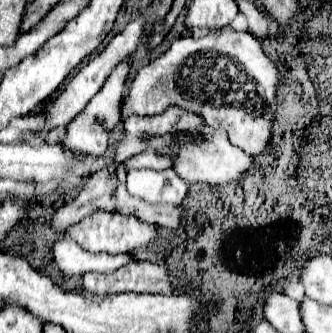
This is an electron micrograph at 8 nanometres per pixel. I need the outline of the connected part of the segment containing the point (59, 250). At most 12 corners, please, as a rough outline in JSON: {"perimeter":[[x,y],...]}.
{"perimeter":[[74,240],[54,244],[54,258],[62,274],[114,272],[137,261],[94,254]]}

